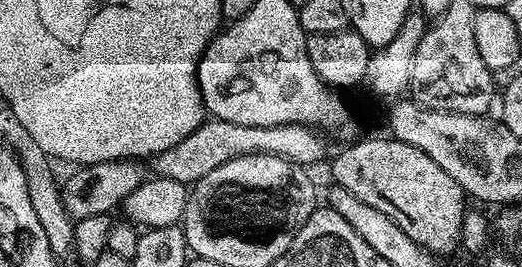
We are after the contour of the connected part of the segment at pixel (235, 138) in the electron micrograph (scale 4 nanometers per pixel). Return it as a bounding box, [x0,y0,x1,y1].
[149,118,323,186]

